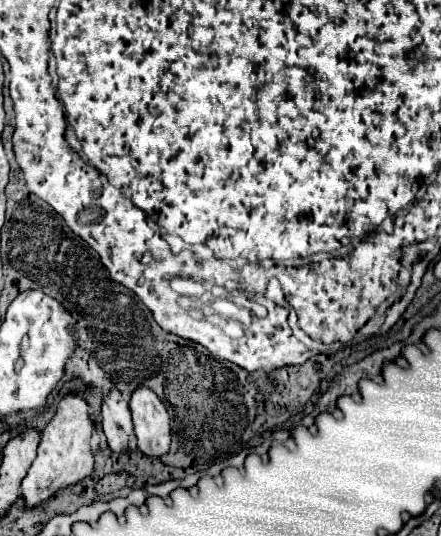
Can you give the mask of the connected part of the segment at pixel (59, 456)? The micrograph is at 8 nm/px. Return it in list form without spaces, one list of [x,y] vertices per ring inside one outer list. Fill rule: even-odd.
[[[68,395],[58,403],[58,411],[54,419],[42,431],[40,445],[38,445],[38,457],[28,469],[26,479],[22,481],[22,497],[28,509],[42,505],[50,497],[54,497],[60,489],[76,485],[78,481],[92,475],[94,471],[94,455],[90,449],[92,429],[94,429],[94,421],[90,419],[88,405],[84,399]]]

